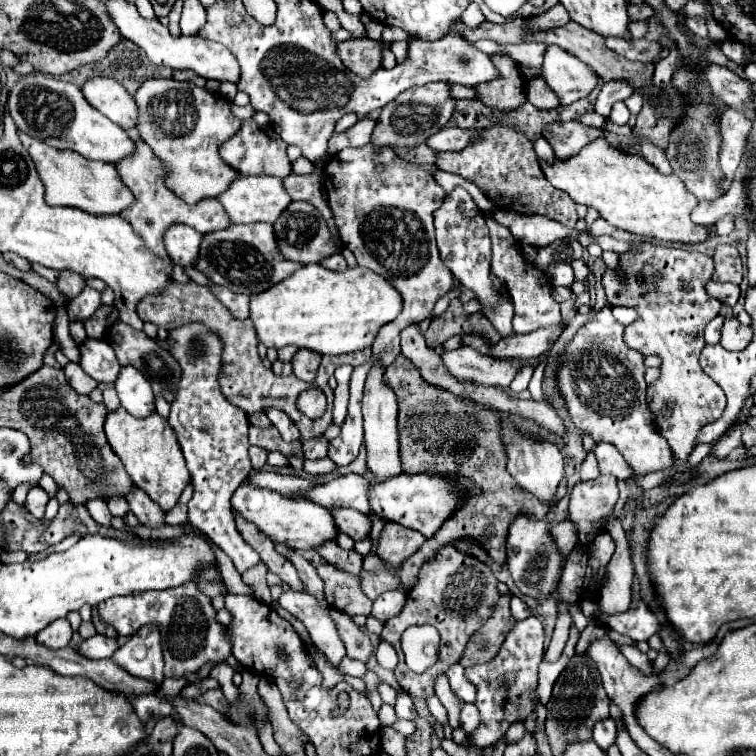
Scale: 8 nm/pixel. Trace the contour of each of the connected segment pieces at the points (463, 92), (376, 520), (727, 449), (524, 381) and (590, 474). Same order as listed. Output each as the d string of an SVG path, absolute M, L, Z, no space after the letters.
M451 83L451 85L449 85L449 91L451 91L451 95L453 95L455 99L475 99L473 87L463 87L463 85Z
M373 511L369 514L369 518L372 520L372 529L370 533L370 537L372 539L372 547L370 549L370 553L376 554L378 539L382 529L386 524L386 521L376 515Z
M735 425L727 435L723 435L715 445L713 445L713 449L711 449L711 457L715 457L715 459L725 459L735 447L739 447L739 443L741 443L741 429L739 429L739 425Z
M529 365L527 369L523 367L519 373L517 373L517 377L511 381L511 389L515 391L515 393L519 393L519 391L523 391L523 389L527 389L527 385L529 385L529 381L531 381L531 375L533 375L533 367Z
M589 451L587 453L587 457L585 457L585 461L583 461L583 473L585 473L585 481L589 481L589 479L595 479L597 475L599 475L599 469L597 469L597 459L595 459L595 455Z

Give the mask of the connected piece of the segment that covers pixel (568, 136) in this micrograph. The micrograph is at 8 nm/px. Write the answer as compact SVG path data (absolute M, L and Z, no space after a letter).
M571 121L571 123L553 123L549 127L545 127L543 137L549 141L549 145L555 151L555 157L565 161L573 155L577 155L583 145L589 145L595 139L607 139L609 133L605 129L597 129L597 127L587 127L579 121Z

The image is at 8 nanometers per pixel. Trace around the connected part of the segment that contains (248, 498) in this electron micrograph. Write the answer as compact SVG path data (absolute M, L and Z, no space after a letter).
M245 481L233 493L231 505L237 515L257 525L261 533L265 533L273 543L283 543L291 549L315 549L319 543L327 539L335 541L337 537L337 525L333 521L333 515L325 507L305 497L285 497L277 491L263 489L255 483Z

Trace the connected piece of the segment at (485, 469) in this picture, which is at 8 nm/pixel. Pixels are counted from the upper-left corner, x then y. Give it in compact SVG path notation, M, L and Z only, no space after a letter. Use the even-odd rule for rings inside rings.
M400 354L395 359L395 365L391 363L385 371L385 381L393 387L397 401L399 401L399 443L401 443L401 459L403 459L403 471L419 473L419 471L439 471L439 473L461 473L469 479L473 479L481 487L481 497L477 501L467 501L437 533L437 537L431 537L423 543L423 547L413 553L401 567L397 567L397 575L405 589L413 585L419 567L437 553L437 545L455 543L461 537L473 537L477 539L489 555L497 563L505 563L507 551L507 535L511 523L525 515L529 519L543 519L549 512L548 505L537 501L529 491L515 485L513 477L507 471L507 453L505 445L499 439L499 421L497 415L481 405L465 405L459 401L453 393L433 387L421 379L417 368L410 360ZM475 439L475 459L473 461L457 461L455 451L473 445Z

